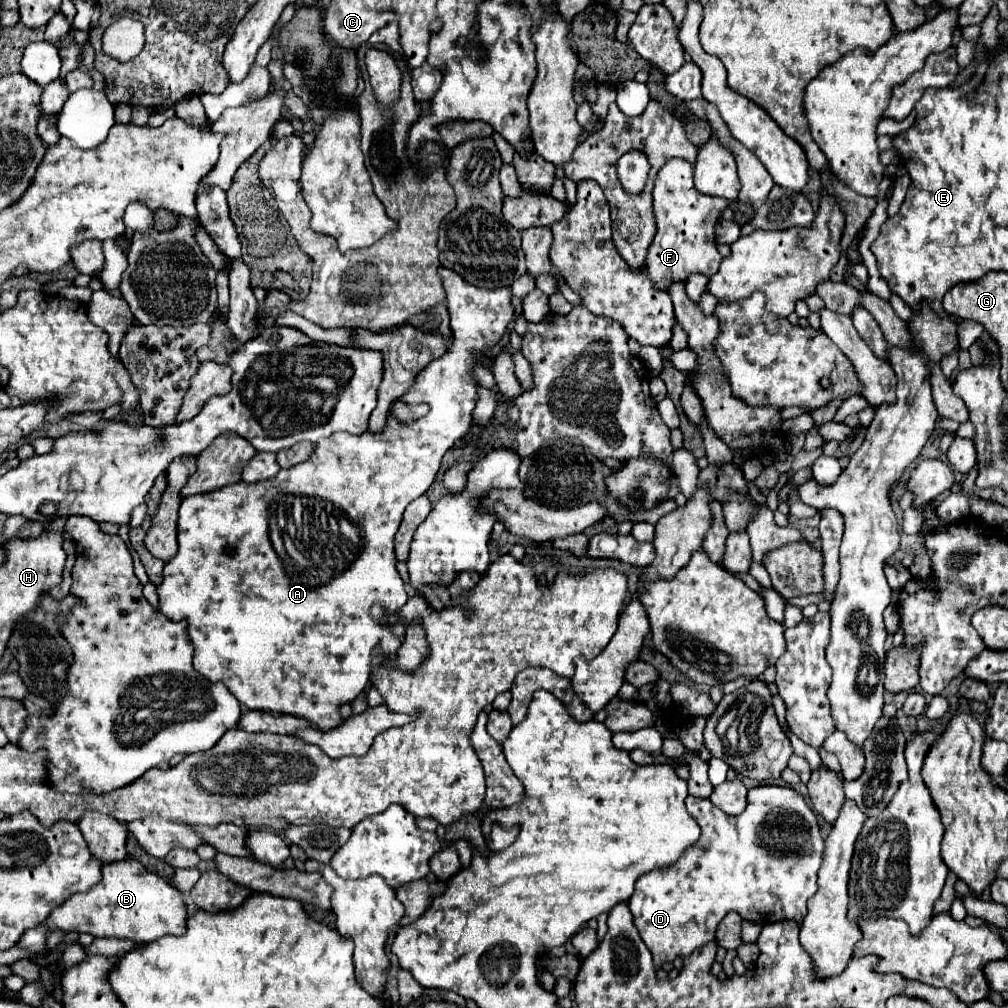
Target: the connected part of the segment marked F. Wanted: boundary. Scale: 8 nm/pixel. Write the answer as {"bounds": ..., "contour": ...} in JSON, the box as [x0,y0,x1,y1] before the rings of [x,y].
{"bounds":[645,158,729,288],"contour":[[[671,158],[659,170],[653,190],[653,210],[657,234],[647,250],[645,268],[655,282],[655,288],[667,288],[673,280],[687,280],[689,274],[701,272],[711,278],[719,270],[719,252],[715,248],[715,224],[721,218],[721,210],[729,206],[725,198],[711,198],[699,194],[693,184],[695,166],[683,158]]]}

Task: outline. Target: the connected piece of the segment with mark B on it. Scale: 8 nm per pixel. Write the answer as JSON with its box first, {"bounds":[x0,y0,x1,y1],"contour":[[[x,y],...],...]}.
{"bounds":[17,860,187,956],"contour":[[[123,860],[101,866],[103,880],[91,888],[89,892],[73,894],[63,906],[57,906],[51,912],[51,918],[43,922],[43,926],[35,926],[35,930],[27,930],[23,938],[17,942],[19,948],[29,950],[33,956],[45,954],[47,938],[51,932],[77,932],[91,934],[93,938],[119,938],[133,942],[151,942],[167,934],[181,936],[185,932],[187,910],[181,898],[181,892],[167,884],[157,874],[151,874],[137,860]]]}

